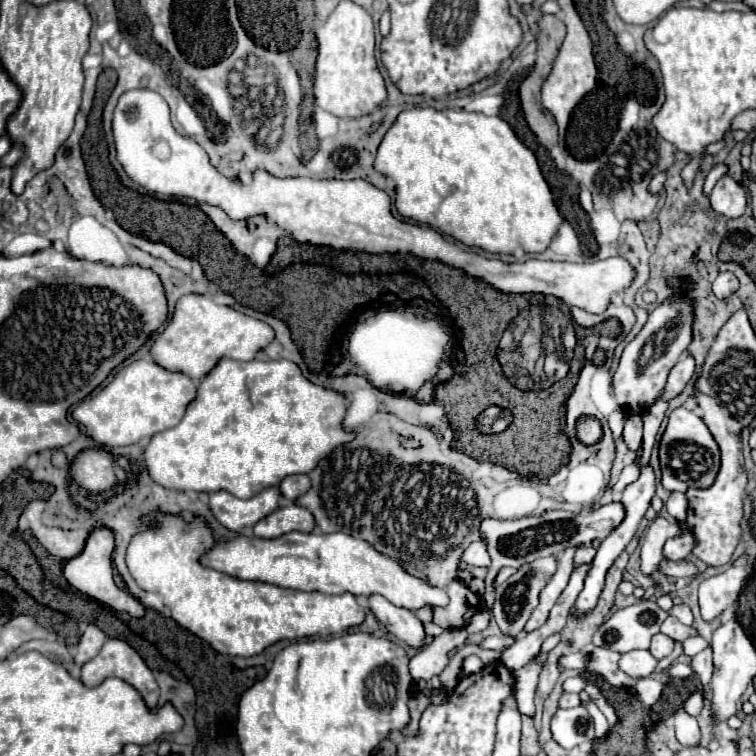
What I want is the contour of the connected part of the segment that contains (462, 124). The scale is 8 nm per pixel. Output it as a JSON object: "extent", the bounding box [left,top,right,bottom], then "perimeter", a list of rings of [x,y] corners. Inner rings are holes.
{"extent":[375,107,565,255],"perimeter":[[[417,107],[417,109],[407,109],[403,111],[397,121],[393,123],[393,127],[387,131],[385,139],[381,141],[379,145],[379,151],[377,151],[377,159],[375,159],[375,169],[391,179],[395,179],[395,191],[397,191],[397,199],[395,199],[395,205],[397,205],[397,211],[405,217],[411,217],[419,223],[425,223],[425,225],[431,225],[435,229],[441,229],[441,233],[445,235],[451,235],[453,239],[461,241],[463,245],[467,247],[479,247],[487,253],[499,253],[499,255],[511,255],[517,251],[517,247],[521,247],[525,253],[543,253],[553,237],[557,235],[559,227],[565,223],[563,215],[559,213],[557,205],[555,205],[555,199],[553,199],[553,193],[547,185],[547,181],[543,179],[543,173],[539,169],[539,163],[533,155],[533,151],[529,147],[525,147],[515,131],[507,125],[507,121],[503,121],[501,117],[487,117],[483,113],[467,113],[467,111],[455,111],[455,109],[443,109],[443,111],[437,111],[433,107]]]}

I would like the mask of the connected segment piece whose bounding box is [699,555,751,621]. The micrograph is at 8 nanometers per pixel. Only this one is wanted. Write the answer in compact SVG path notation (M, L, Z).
M741 555L733 565L717 575L709 577L699 585L699 609L705 621L713 621L725 613L727 607L737 611L737 599L745 587L745 579L751 573L749 555Z

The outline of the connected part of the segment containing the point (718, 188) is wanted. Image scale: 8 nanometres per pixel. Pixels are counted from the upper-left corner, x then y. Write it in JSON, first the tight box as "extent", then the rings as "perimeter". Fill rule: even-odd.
{"extent":[709,175,747,219],"perimeter":[[[723,175],[717,181],[709,199],[711,199],[711,207],[729,219],[741,217],[747,209],[747,193],[743,185],[735,181],[731,175]]]}

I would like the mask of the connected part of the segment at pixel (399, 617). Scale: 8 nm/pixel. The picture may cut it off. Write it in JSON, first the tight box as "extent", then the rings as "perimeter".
{"extent":[369,595,425,649],"perimeter":[[[381,595],[369,597],[369,609],[377,615],[377,619],[385,625],[387,633],[391,633],[395,639],[403,641],[411,649],[421,649],[425,645],[425,627],[409,609],[395,607]]]}

